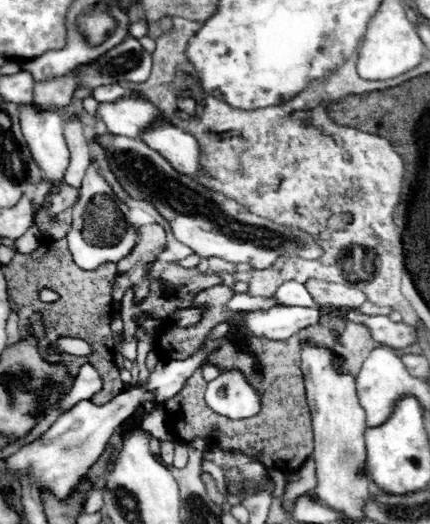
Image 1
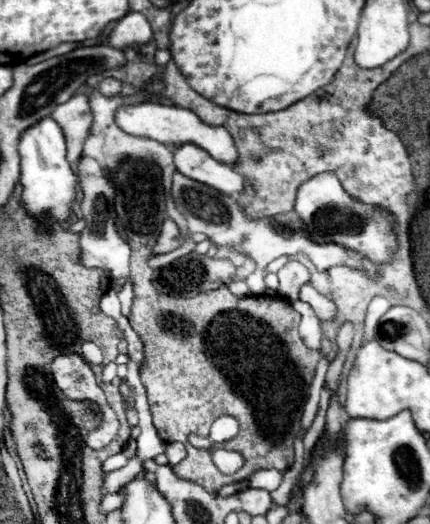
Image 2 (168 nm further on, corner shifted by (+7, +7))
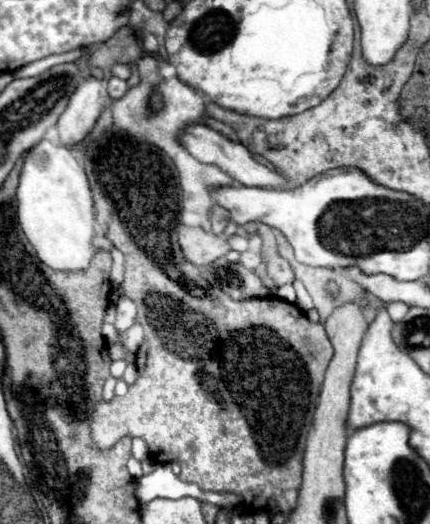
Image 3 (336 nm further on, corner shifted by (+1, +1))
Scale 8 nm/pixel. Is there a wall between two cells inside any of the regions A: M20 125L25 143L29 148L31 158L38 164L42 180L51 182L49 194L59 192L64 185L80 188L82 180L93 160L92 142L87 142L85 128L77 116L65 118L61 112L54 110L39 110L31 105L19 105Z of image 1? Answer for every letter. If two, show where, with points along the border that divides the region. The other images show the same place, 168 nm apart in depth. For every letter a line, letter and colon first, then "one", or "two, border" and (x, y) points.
A: two, border (65, 118), (63, 137), (69, 153), (69, 163), (63, 172), (64, 184)

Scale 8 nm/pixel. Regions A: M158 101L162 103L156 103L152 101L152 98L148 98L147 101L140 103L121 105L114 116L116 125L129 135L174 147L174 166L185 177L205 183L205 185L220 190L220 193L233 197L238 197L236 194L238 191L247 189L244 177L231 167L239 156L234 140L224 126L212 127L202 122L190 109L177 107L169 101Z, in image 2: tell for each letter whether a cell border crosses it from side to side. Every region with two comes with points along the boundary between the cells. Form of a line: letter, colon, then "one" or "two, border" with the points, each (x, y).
A: two, border (174, 147), (184, 142), (197, 144), (218, 160), (230, 166)

